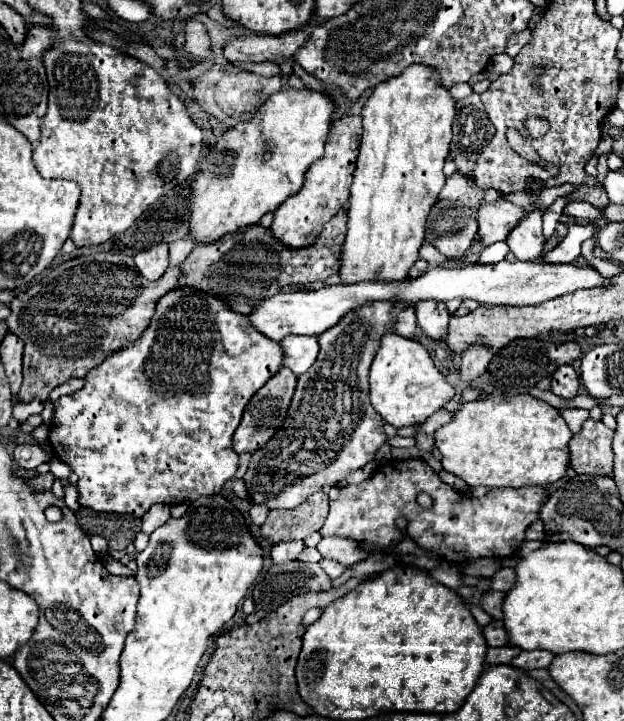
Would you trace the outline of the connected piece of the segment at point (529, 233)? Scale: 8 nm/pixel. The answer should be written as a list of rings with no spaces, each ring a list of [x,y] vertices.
[[[527,210],[527,216],[509,234],[507,244],[517,260],[541,258],[545,246],[545,236],[541,232],[541,214],[537,210]]]

